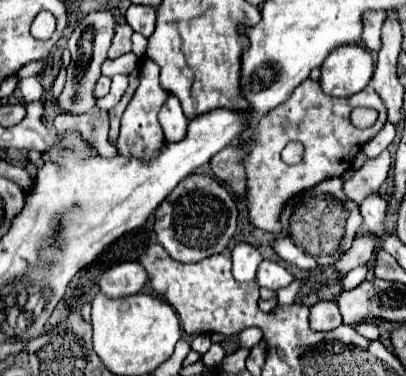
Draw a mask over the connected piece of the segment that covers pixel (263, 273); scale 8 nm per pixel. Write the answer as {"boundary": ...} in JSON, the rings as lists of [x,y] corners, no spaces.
{"boundary":[[[263,260],[259,264],[257,278],[255,278],[255,282],[259,286],[269,288],[269,290],[279,290],[283,286],[289,286],[291,280],[293,280],[293,276],[283,266],[279,266],[277,262],[271,262],[271,260]]]}

